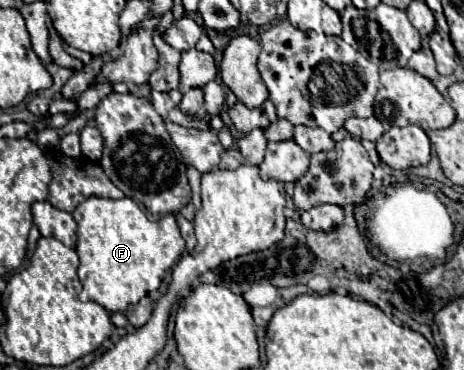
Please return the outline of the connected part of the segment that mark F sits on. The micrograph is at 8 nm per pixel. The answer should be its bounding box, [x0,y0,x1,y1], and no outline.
[72,197,184,313]

